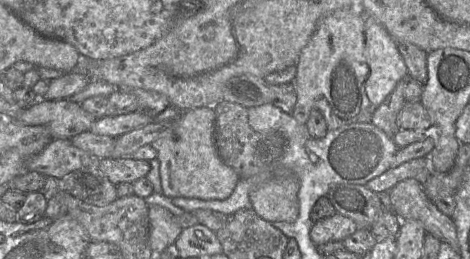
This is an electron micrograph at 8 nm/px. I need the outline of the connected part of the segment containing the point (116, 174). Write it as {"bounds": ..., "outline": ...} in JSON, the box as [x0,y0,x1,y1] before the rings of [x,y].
{"bounds":[96,158,150,185],"outline":[[[103,158],[96,160],[96,165],[104,176],[115,185],[121,182],[133,183],[146,177],[150,171],[149,161],[134,158]]]}

